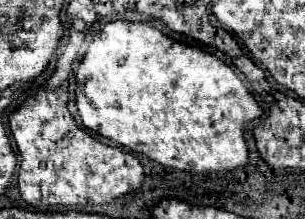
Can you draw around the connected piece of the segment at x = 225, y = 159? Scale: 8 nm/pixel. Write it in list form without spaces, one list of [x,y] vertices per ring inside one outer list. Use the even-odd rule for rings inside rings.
[[[114,20],[98,30],[78,66],[76,86],[76,108],[88,130],[102,132],[104,138],[140,152],[162,166],[194,174],[244,166],[248,162],[244,124],[262,114],[254,96],[228,64],[198,46],[172,40],[152,24],[138,20]]]

